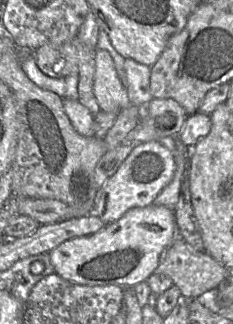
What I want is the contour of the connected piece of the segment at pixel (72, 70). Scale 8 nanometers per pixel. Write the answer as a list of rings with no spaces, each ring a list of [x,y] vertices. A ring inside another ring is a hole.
[[[76,36],[72,40],[61,45],[45,44],[33,53],[39,69],[47,76],[52,78],[66,78],[70,75],[78,76],[78,101],[87,107],[95,116],[100,111],[93,92],[95,54],[98,48],[89,48],[82,43]]]

